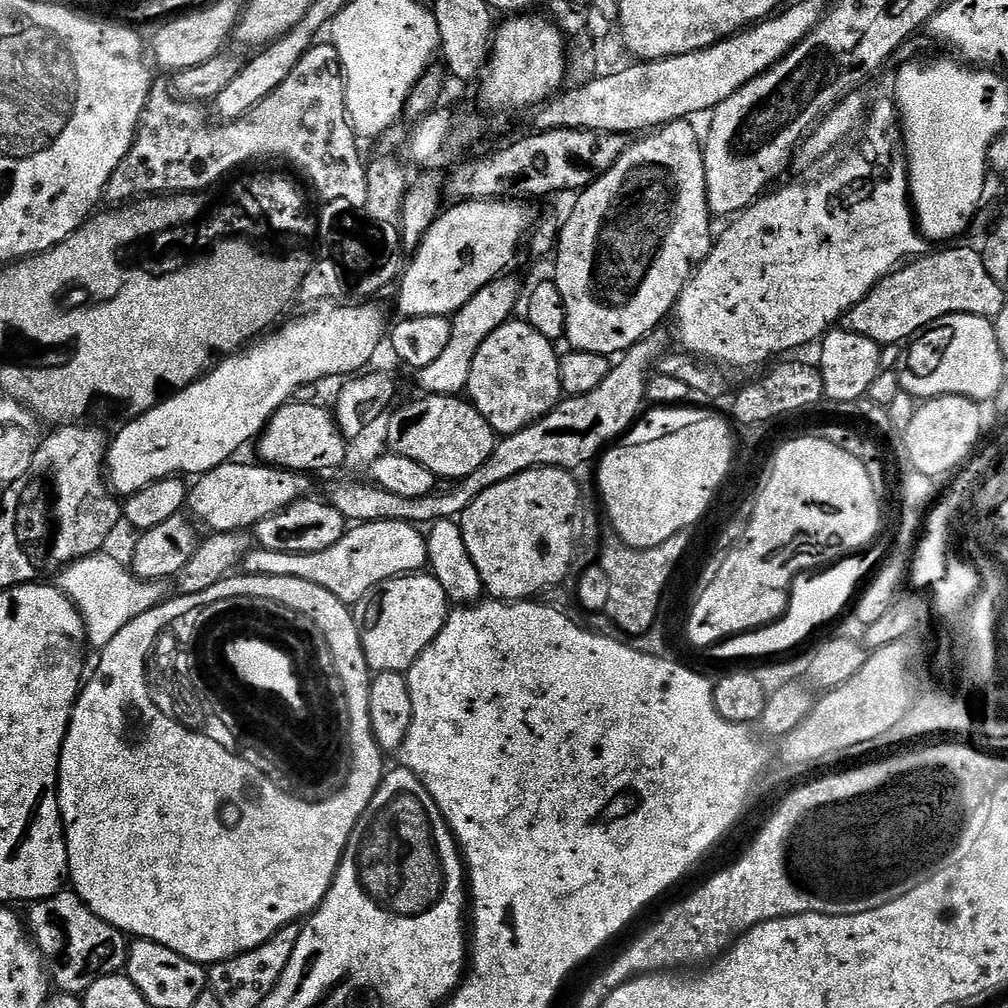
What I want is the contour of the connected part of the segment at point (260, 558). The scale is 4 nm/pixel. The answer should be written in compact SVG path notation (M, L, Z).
M379 520L349 527L343 538L314 554L251 549L242 561L247 575L303 578L315 582L349 606L359 605L381 584L398 576L423 571L428 564L427 537L401 520Z

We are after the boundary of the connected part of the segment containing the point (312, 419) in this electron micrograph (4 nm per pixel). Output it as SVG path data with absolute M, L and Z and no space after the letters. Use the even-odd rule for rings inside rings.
M289 402L283 404L264 425L258 437L259 459L265 465L285 468L297 473L315 474L340 468L348 456L348 444L336 417L317 402Z

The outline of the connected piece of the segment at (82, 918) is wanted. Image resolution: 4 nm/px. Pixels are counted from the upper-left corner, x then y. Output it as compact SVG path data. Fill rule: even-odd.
M58 891L29 908L26 927L44 957L51 983L59 991L83 994L98 978L117 975L127 965L130 944L125 933L98 918L75 892Z

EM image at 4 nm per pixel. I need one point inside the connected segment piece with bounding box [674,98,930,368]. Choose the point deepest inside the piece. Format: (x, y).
(797, 260)

